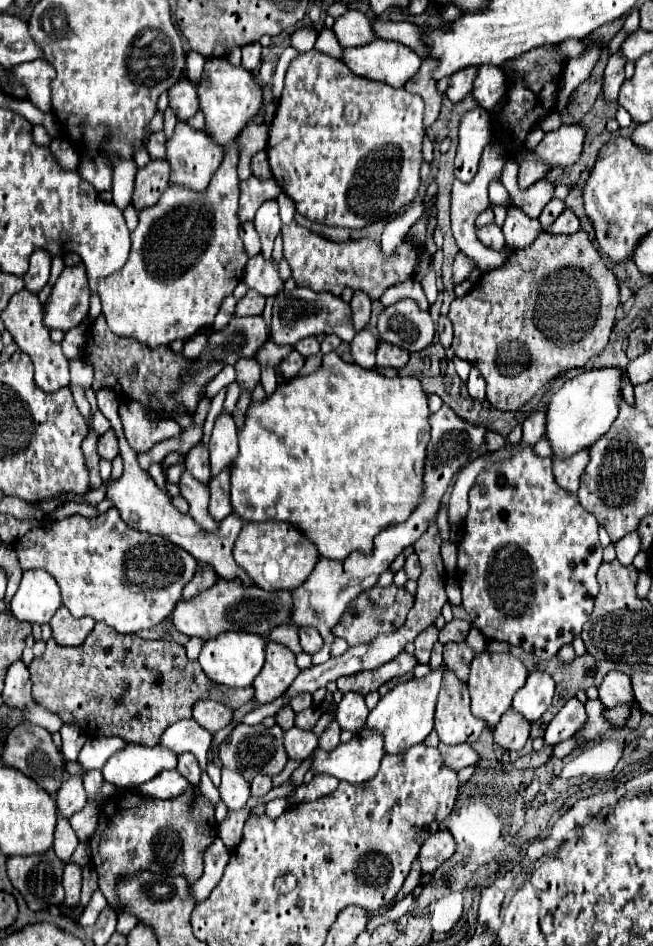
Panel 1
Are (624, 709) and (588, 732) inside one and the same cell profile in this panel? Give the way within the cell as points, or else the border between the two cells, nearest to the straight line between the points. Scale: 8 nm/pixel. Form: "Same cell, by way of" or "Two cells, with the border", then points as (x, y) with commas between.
Two cells, with the border (605, 709), (604, 718), (610, 724), (612, 724), (612, 726), (618, 728)

